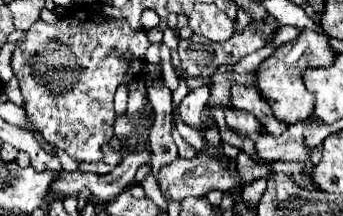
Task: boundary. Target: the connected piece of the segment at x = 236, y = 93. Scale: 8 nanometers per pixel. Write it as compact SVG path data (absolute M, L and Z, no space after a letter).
M236 84L236 88L232 88L232 106L254 114L258 118L258 122L262 126L266 126L266 130L274 136L280 136L288 128L284 122L280 122L272 116L268 102L260 96L260 92L254 84L248 84L248 86Z

